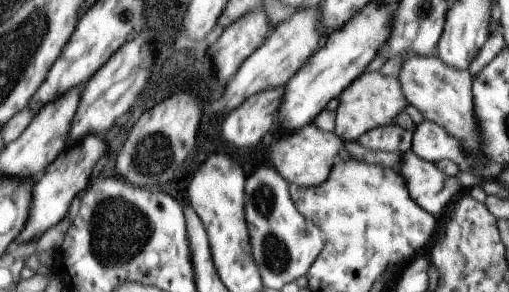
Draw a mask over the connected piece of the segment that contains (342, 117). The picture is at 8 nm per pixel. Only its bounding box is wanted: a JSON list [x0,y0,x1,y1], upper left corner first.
[333,71,408,141]

